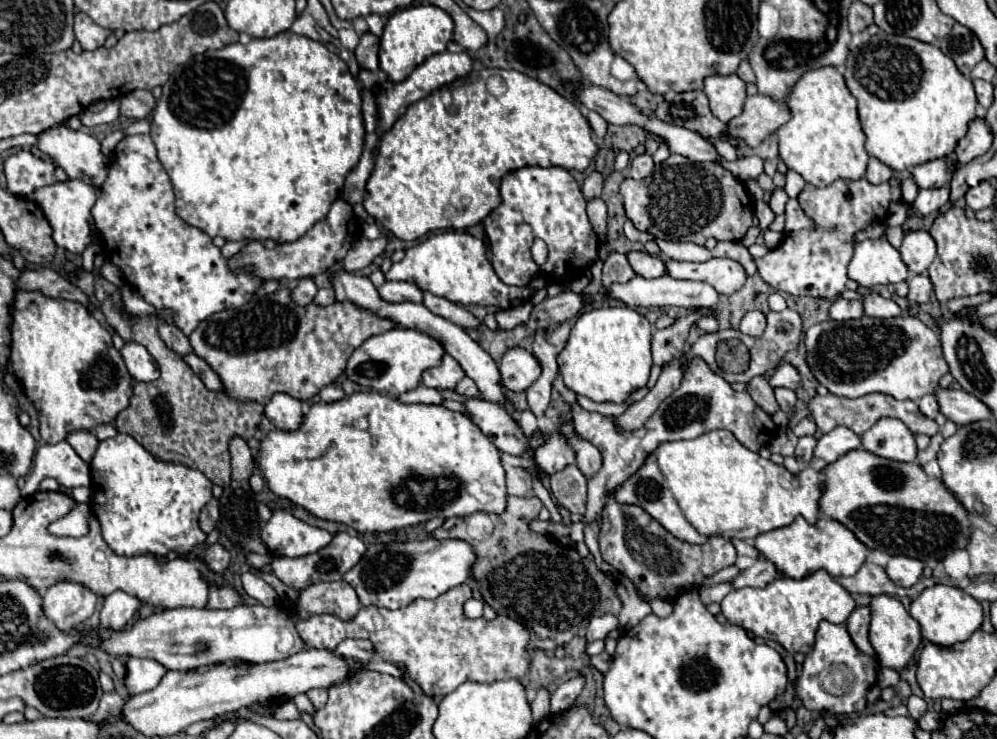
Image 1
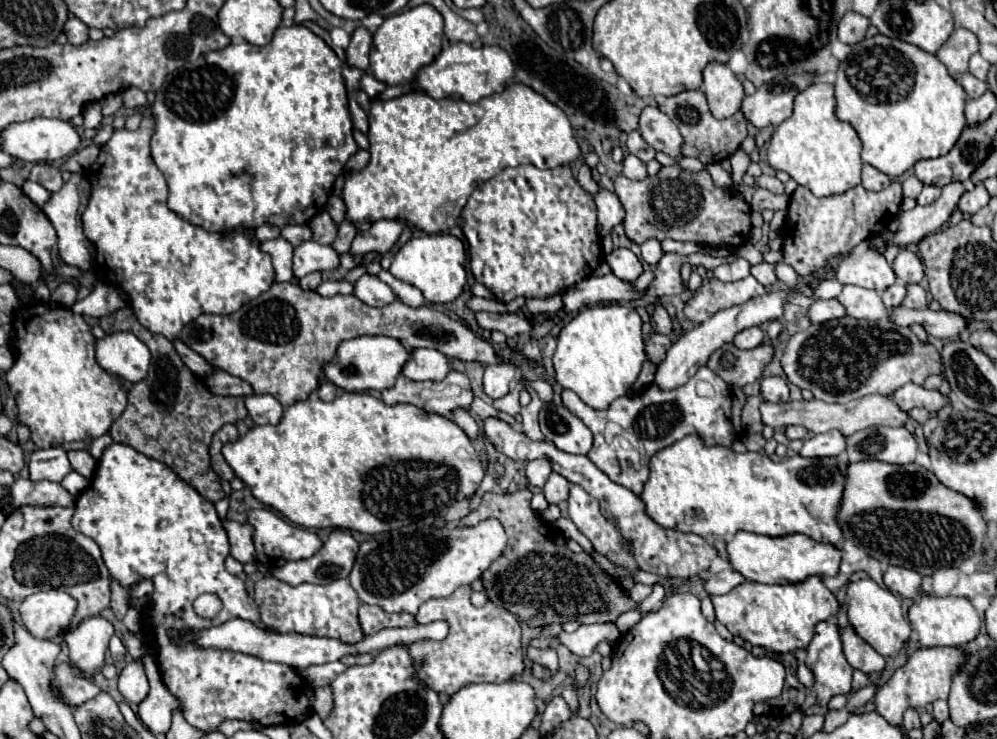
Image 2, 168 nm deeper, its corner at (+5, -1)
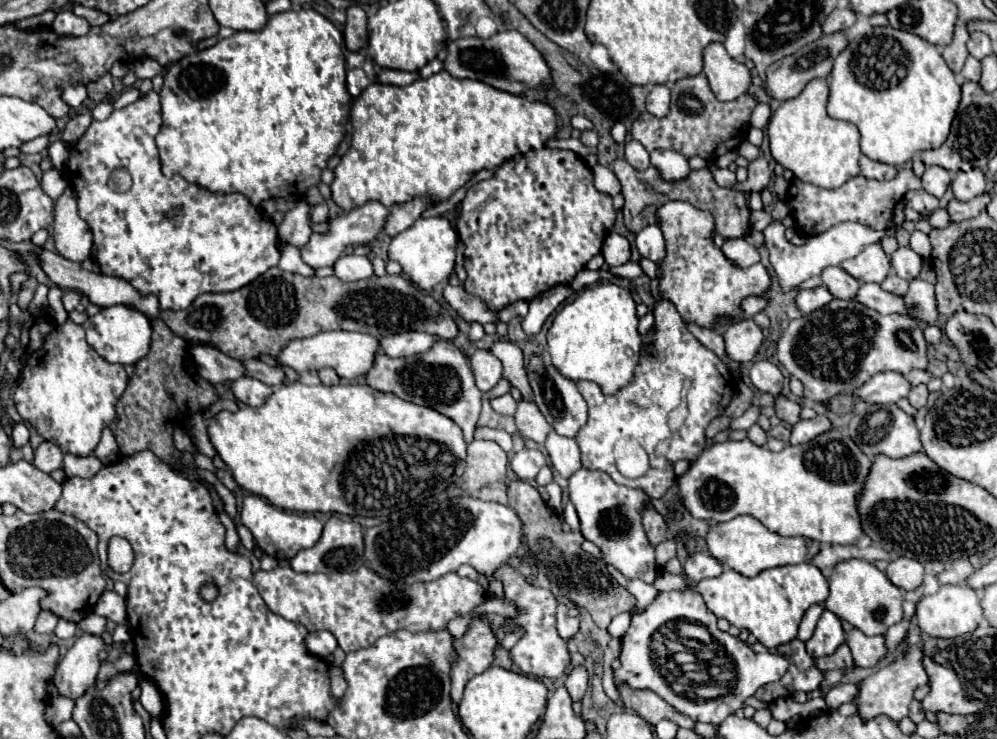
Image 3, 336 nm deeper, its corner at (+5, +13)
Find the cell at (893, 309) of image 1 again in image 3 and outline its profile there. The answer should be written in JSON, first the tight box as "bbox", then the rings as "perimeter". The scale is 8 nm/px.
{"bbox":[820,266,860,300],"perimeter":[[[840,266],[826,268],[820,278],[824,280],[824,286],[830,290],[830,294],[840,300],[850,300],[852,296],[856,296],[856,288],[860,286],[858,280],[848,276],[848,272],[844,272]]]}

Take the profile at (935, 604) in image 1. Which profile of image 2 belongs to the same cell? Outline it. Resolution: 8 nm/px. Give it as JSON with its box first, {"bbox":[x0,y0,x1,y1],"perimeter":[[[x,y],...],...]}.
{"bbox":[908,594,980,646],"perimeter":[[[924,594],[920,600],[916,600],[908,612],[908,620],[912,628],[918,632],[918,640],[922,646],[962,646],[972,642],[980,632],[980,616],[976,608],[966,598],[954,598],[954,596],[928,596]]]}

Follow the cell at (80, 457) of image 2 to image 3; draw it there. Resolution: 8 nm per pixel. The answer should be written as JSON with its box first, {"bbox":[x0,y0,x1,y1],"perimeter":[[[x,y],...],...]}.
{"bbox":[64,452,104,478],"perimeter":[[[70,452],[64,454],[64,472],[66,476],[80,476],[80,478],[92,478],[104,464],[92,454],[92,456],[72,456]]]}

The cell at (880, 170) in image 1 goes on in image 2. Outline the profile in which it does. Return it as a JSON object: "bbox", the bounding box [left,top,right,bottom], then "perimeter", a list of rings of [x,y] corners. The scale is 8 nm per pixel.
{"bbox":[862,164,890,190],"perimeter":[[[864,164],[862,166],[862,186],[866,190],[884,190],[890,186],[890,178],[886,174],[882,174],[880,170],[876,170],[874,166],[870,164]]]}

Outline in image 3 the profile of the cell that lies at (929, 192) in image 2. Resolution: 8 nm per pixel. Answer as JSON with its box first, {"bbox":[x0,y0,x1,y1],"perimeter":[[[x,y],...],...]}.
{"bbox":[922,166,952,198],"perimeter":[[[928,166],[924,176],[922,176],[922,184],[924,184],[924,190],[936,198],[942,198],[948,184],[952,182],[952,174],[940,166]]]}

